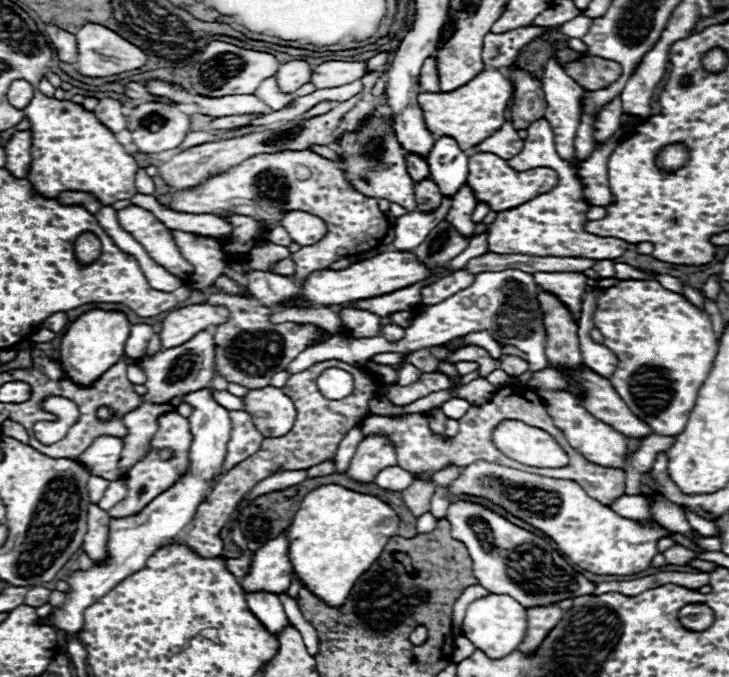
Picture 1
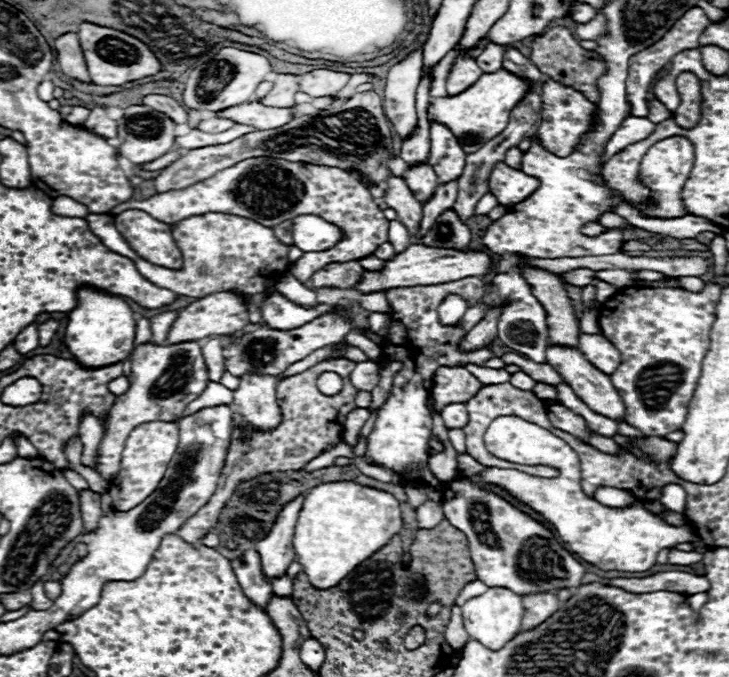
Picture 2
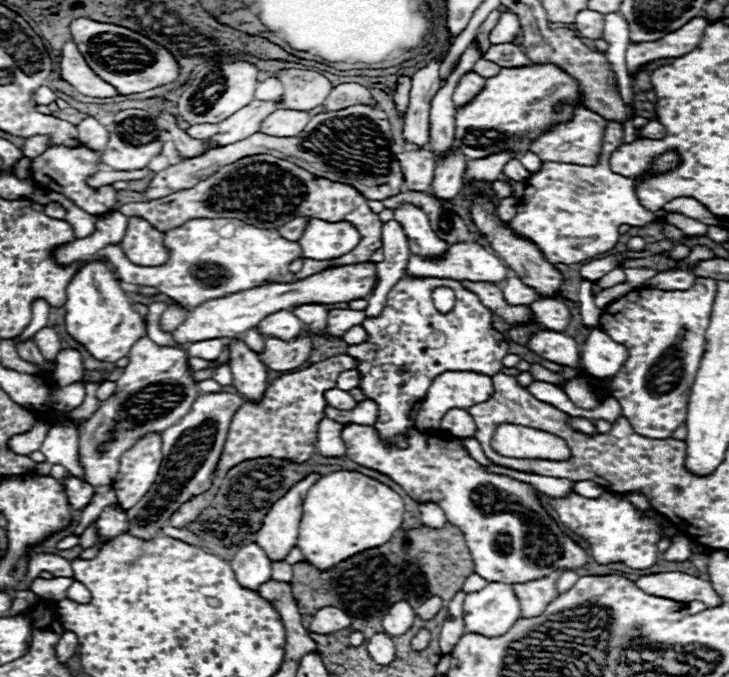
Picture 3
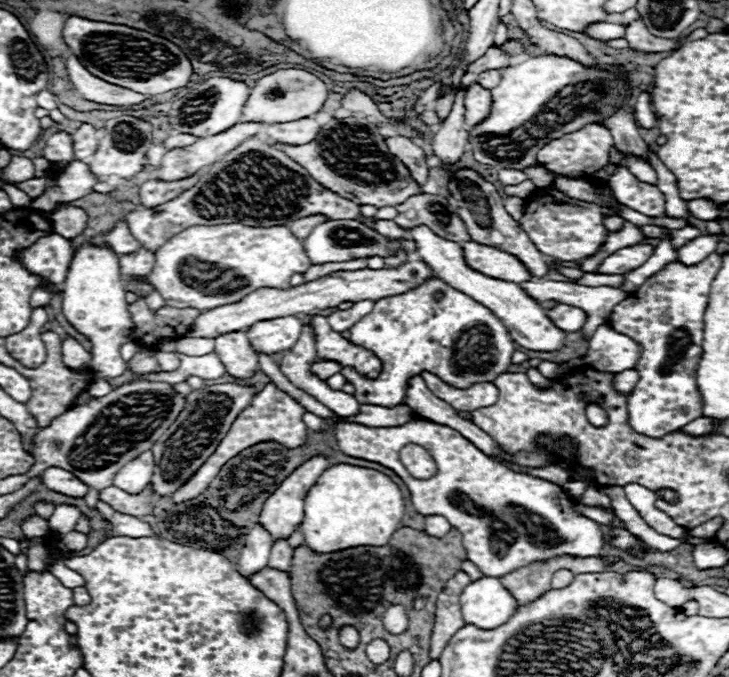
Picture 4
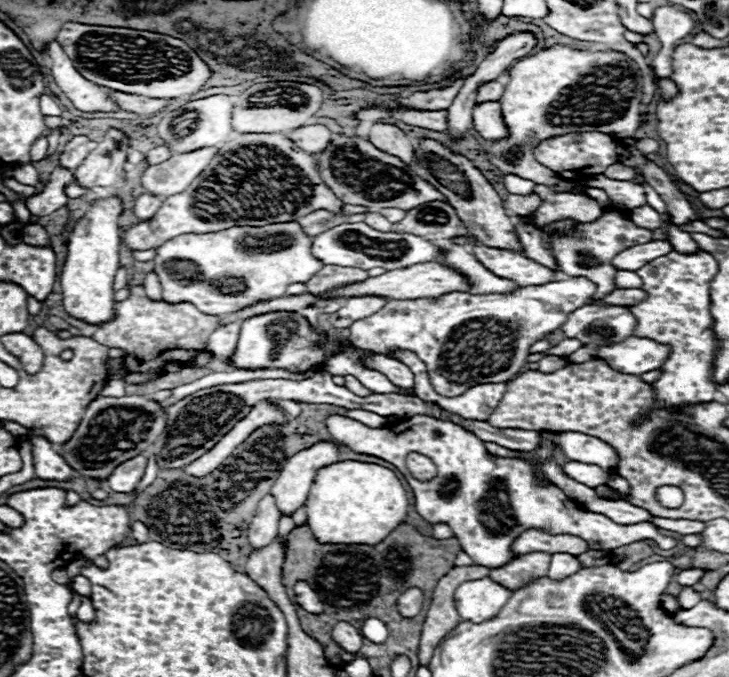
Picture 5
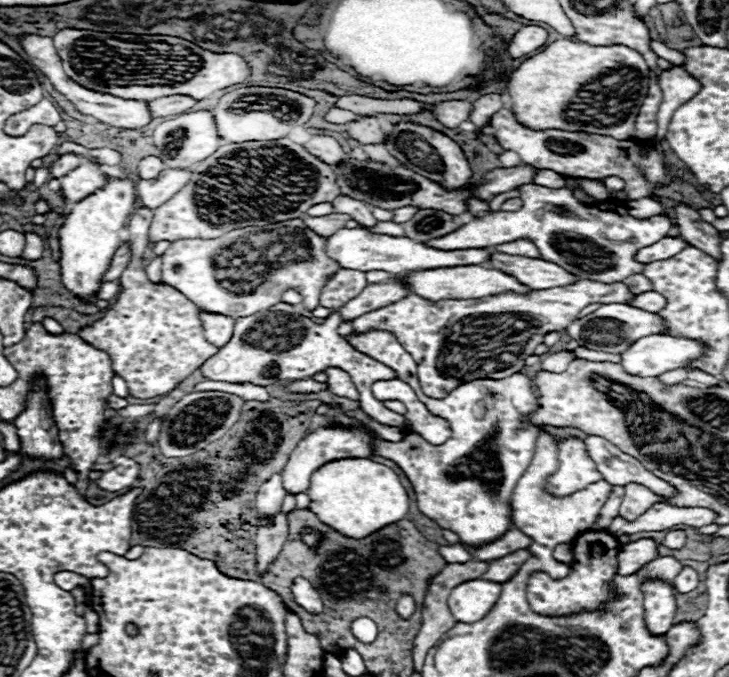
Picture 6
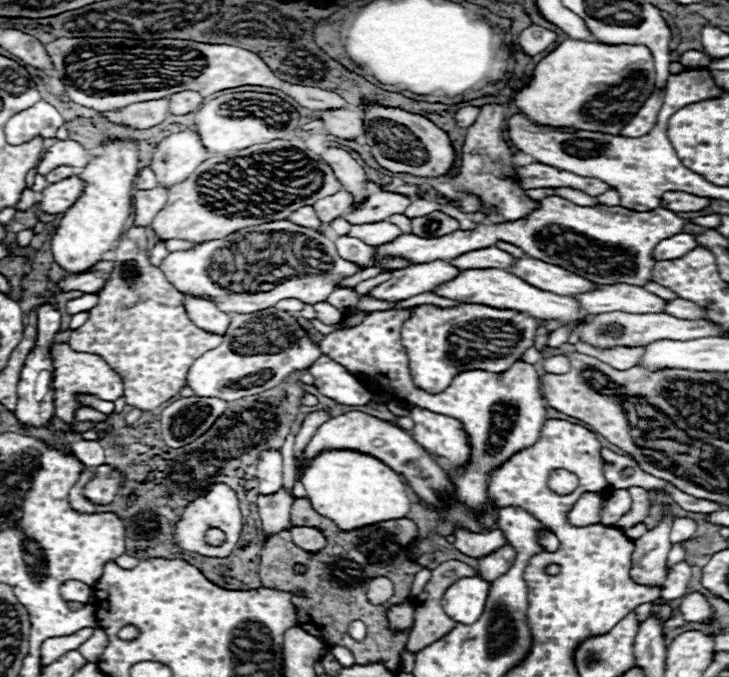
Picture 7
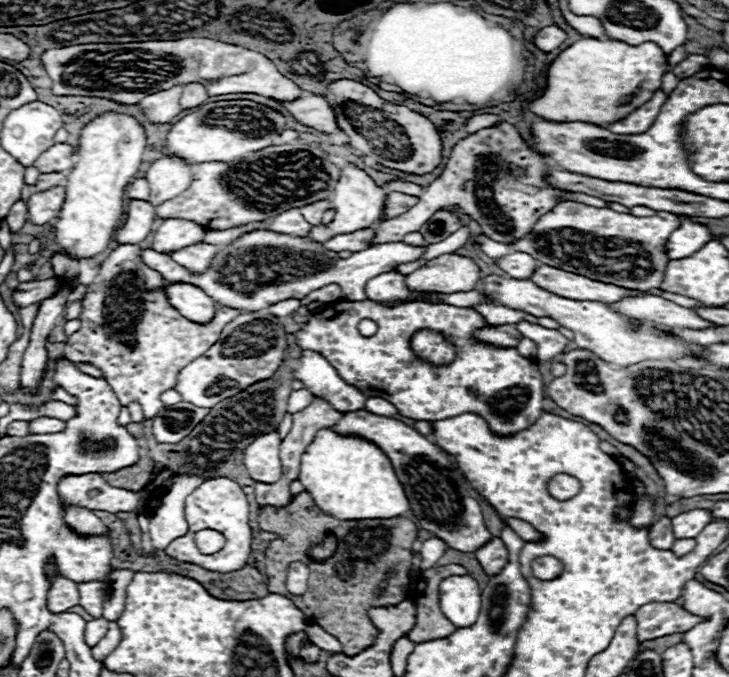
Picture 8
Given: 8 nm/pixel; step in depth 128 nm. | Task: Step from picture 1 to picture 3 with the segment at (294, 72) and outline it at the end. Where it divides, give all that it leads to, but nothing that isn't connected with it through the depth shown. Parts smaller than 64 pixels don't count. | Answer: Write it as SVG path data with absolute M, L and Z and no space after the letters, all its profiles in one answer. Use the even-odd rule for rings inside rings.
M252 100L248 106L232 114L228 120L220 122L218 134L208 138L210 142L216 142L216 148L234 144L236 140L244 140L256 132L260 132L260 124L266 116L270 116L278 108L276 102L264 102L264 100Z

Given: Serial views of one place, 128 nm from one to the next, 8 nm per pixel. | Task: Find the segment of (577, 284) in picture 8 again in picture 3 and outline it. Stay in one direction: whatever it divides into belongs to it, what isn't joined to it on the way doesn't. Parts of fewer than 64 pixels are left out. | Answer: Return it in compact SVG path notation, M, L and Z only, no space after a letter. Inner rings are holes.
M460 242L460 244L454 244L448 248L446 256L438 262L432 262L432 260L422 260L420 256L410 256L408 260L408 276L418 276L418 278L424 278L424 276L436 276L436 278L452 278L452 280L472 280L472 282L478 282L478 280L484 280L484 282L502 282L506 280L510 274L510 268L488 248L484 248L482 244L478 242Z

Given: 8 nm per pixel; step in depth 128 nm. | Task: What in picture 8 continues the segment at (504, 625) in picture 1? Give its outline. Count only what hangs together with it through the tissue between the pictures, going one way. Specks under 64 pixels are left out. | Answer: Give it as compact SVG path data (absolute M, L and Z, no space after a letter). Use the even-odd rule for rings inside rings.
M448 576L440 582L440 608L456 628L476 622L480 612L480 588L470 576Z

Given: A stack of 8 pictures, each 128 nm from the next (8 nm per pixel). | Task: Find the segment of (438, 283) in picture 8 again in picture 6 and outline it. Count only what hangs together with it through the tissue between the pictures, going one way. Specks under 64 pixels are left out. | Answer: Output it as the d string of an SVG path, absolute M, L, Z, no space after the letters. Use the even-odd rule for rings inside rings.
M390 278L380 284L368 284L360 296L352 298L344 308L340 308L342 320L354 320L366 312L372 312L376 308L384 308L388 304L394 304L396 300L402 300L408 296L408 286L400 278Z

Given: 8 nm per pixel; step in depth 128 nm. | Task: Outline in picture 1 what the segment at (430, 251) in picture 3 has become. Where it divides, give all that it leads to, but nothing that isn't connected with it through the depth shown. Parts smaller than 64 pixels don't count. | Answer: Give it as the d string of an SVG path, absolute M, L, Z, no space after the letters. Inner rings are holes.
M372 118L362 128L362 132L346 134L344 138L348 140L348 144L342 146L342 152L344 152L342 170L348 172L346 178L352 182L352 186L358 188L364 196L386 198L388 202L396 202L396 204L404 206L408 212L416 210L414 182L408 174L406 164L404 164L404 152L396 140L390 120L388 118ZM382 136L386 136L384 142L380 142Z

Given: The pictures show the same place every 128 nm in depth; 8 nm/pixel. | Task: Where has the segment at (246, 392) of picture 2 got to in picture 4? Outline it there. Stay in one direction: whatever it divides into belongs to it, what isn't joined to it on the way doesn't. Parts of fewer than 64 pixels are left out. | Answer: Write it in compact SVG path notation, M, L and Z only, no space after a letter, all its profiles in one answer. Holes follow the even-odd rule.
M228 332L214 338L214 352L236 378L250 378L258 372L258 354L250 348L246 332Z

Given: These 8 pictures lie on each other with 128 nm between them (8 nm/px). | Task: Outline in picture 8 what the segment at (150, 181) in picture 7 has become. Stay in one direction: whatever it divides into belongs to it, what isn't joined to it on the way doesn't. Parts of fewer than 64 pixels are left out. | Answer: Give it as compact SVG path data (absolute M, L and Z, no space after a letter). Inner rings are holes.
M138 178L138 180L134 180L128 188L126 188L126 196L130 198L130 200L146 200L148 198L148 182L144 180L144 178Z

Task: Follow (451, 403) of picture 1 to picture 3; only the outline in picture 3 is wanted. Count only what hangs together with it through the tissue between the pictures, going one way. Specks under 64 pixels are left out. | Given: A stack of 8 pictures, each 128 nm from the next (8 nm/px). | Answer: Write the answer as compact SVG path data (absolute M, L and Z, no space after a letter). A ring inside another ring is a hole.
M450 408L442 416L440 428L458 438L474 438L474 434L476 434L476 424L474 424L472 416L468 414L468 410L462 410L462 408Z

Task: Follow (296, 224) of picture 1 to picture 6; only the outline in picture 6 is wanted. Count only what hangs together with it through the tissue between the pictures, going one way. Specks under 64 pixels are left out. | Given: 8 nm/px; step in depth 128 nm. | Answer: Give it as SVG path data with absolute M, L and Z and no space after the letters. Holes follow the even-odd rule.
M342 228L334 232L328 240L328 256L336 260L342 268L350 270L384 270L390 274L402 274L402 272L414 272L420 268L450 268L450 266L460 266L460 264L486 264L492 256L492 250L488 248L472 248L464 252L444 252L444 250L434 250L426 248L420 242L414 242L410 238L390 238L390 236L374 236L362 228Z

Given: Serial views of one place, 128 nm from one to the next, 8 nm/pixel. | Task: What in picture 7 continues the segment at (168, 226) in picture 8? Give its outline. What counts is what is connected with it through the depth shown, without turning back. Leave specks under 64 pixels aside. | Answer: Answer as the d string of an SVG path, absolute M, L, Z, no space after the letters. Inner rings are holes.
M158 240L158 244L150 250L150 260L152 260L152 264L158 266L160 260L162 260L166 254L168 254L168 250L166 250L166 240Z

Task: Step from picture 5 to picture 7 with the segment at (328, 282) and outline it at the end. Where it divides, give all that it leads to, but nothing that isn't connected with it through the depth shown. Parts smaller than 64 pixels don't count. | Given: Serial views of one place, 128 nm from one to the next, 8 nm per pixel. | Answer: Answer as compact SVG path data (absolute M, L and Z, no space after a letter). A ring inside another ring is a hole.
M334 288L334 292L328 296L328 304L332 304L334 308L338 308L342 314L350 312L356 308L358 304L358 294L354 288Z

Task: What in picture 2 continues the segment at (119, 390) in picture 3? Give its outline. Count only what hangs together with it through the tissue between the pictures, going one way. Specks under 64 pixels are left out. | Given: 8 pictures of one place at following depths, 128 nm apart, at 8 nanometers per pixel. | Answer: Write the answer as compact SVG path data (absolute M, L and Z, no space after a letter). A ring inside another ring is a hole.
M146 342L132 350L130 362L132 362L132 372L128 376L130 388L116 398L114 406L104 418L104 436L98 448L98 458L94 468L104 480L112 480L118 474L124 442L136 426L152 420L178 422L186 406L192 400L200 398L200 394L208 384L208 370L198 342L182 342L170 346L158 346Z

